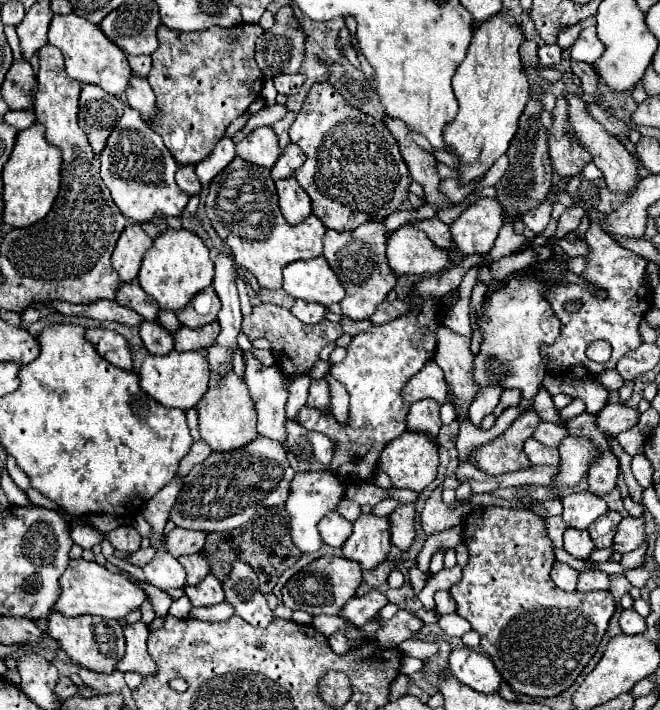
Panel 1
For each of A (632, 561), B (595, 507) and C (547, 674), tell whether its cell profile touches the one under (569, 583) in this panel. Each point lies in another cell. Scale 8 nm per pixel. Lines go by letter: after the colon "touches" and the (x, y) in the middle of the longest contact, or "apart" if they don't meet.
A: apart
B: apart
C: touches (554, 581)

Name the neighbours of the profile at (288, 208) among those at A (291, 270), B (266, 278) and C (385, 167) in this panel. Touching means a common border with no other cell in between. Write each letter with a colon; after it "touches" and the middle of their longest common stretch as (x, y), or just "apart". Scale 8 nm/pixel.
A: apart
B: touches (281, 211)
C: touches (306, 192)

